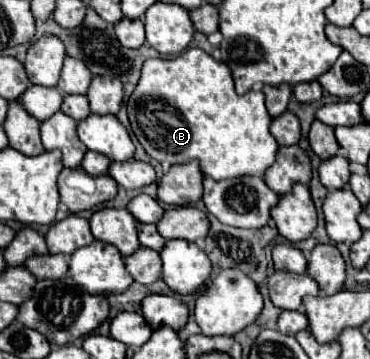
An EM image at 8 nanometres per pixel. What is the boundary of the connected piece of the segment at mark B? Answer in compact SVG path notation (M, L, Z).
M187 49L175 59L147 59L141 69L141 79L129 97L127 113L135 137L155 161L183 165L199 159L201 171L215 181L243 175L261 177L265 169L275 163L279 145L269 131L271 115L265 109L263 93L249 91L245 95L237 95L229 67L215 61L203 49Z

